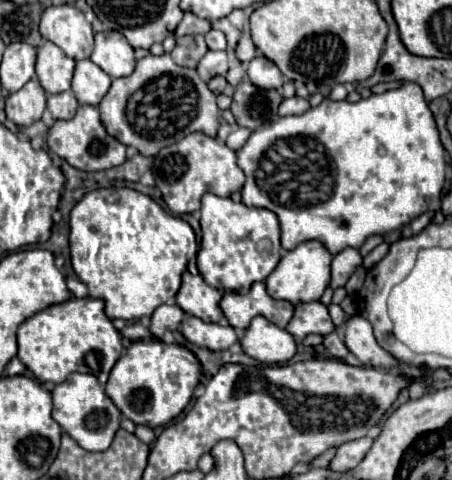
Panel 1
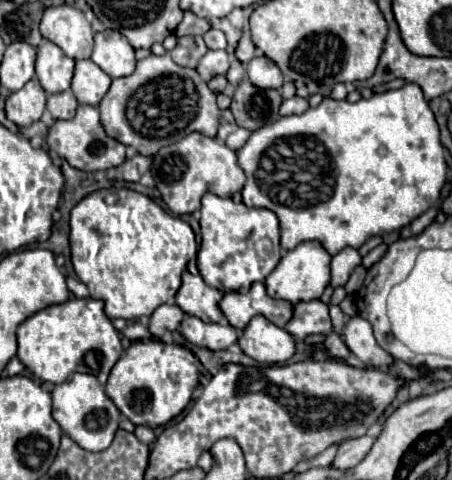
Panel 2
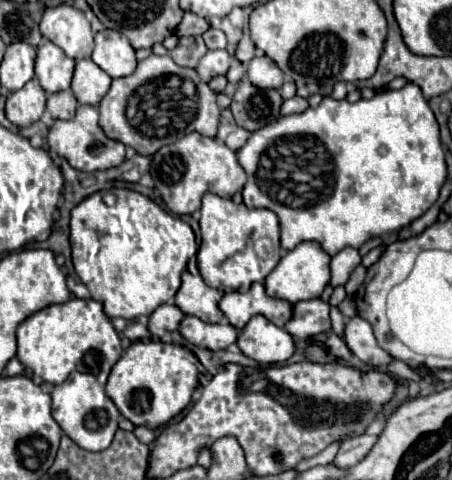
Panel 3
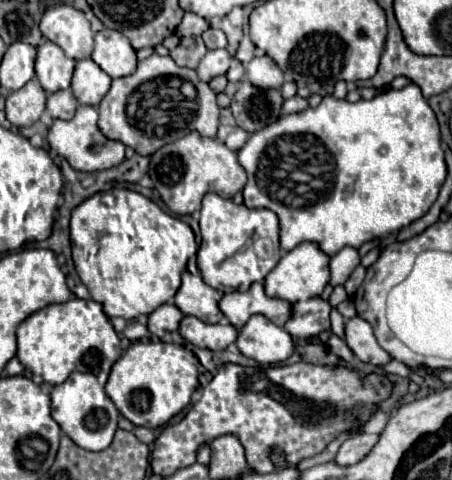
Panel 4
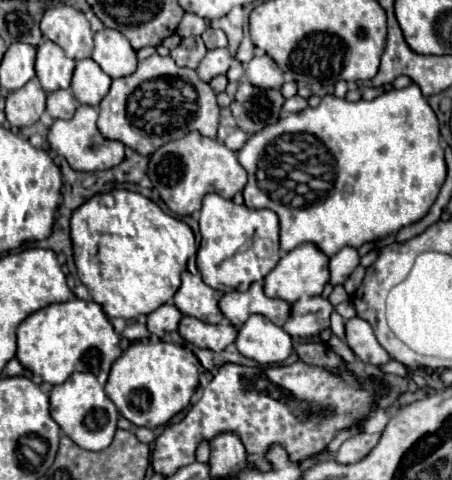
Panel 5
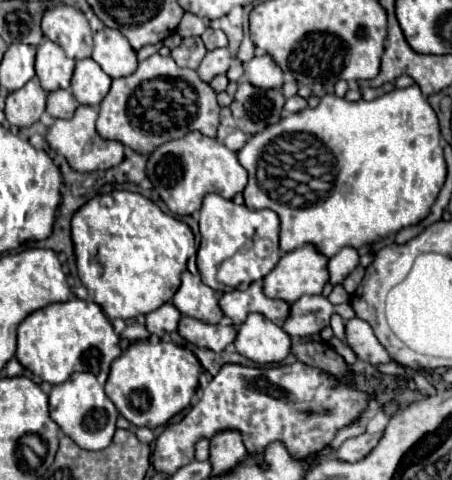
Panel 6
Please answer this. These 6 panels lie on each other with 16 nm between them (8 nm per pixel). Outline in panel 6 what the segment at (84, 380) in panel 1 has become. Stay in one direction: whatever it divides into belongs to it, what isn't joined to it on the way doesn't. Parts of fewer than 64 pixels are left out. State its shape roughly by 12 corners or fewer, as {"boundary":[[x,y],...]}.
{"boundary":[[90,372],[50,392],[50,416],[84,450],[104,450],[118,410]]}

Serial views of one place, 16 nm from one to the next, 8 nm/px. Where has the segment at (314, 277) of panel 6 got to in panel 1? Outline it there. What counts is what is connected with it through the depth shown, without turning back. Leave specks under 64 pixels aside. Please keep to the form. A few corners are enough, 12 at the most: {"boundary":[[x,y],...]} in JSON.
{"boundary":[[318,240],[284,254],[268,294],[294,306],[320,300],[332,254]]}

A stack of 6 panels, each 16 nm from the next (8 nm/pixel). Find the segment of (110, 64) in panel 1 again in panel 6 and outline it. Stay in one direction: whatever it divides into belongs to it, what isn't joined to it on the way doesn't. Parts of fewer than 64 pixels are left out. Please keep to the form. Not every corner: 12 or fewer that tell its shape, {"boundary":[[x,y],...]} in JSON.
{"boundary":[[112,28],[94,34],[92,58],[110,78],[138,66],[128,38]]}

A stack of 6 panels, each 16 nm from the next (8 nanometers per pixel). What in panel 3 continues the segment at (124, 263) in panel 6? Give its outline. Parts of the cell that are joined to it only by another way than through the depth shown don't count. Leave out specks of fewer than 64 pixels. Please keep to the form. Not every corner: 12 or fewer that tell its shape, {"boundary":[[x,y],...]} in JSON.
{"boundary":[[128,188],[72,210],[72,264],[108,318],[172,302],[198,251]]}

